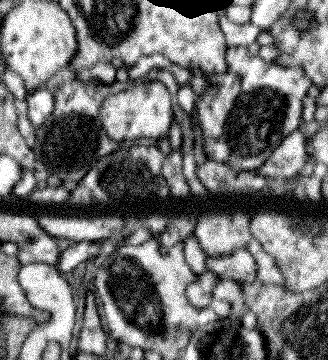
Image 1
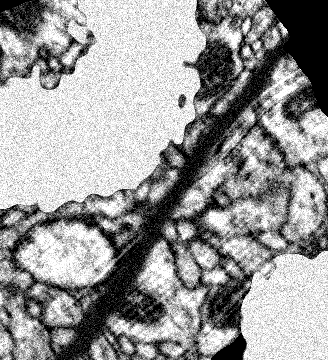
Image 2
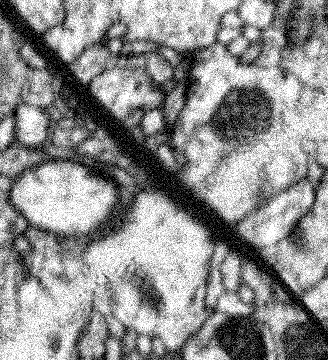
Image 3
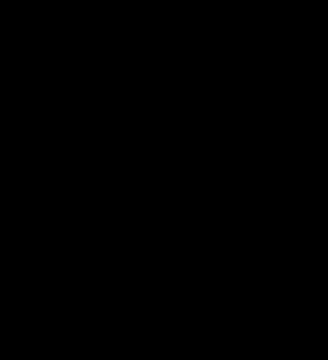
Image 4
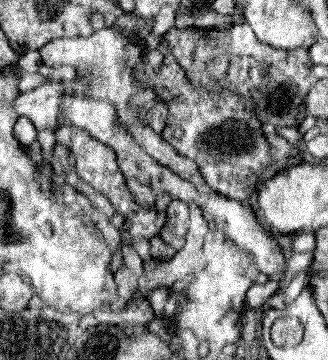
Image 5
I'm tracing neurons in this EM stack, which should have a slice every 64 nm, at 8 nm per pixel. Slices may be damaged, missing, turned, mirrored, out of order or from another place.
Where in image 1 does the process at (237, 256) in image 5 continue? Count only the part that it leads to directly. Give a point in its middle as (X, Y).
(146, 302)

